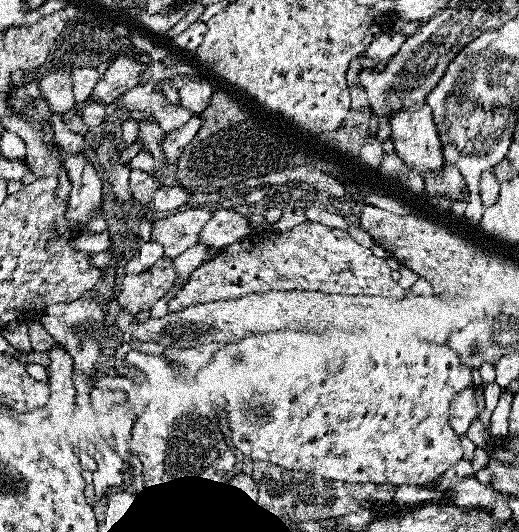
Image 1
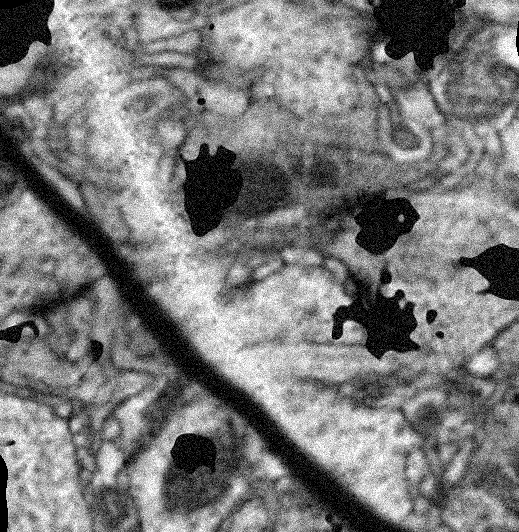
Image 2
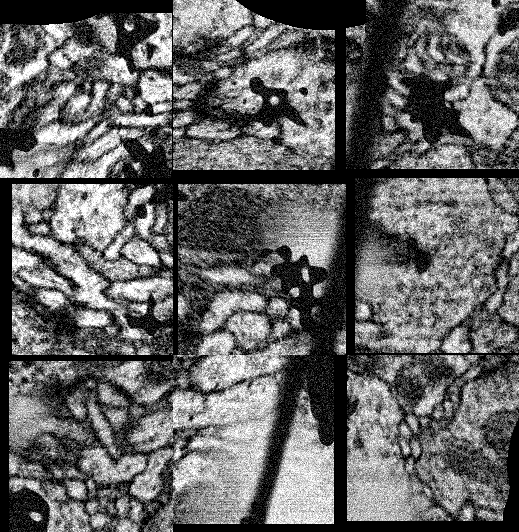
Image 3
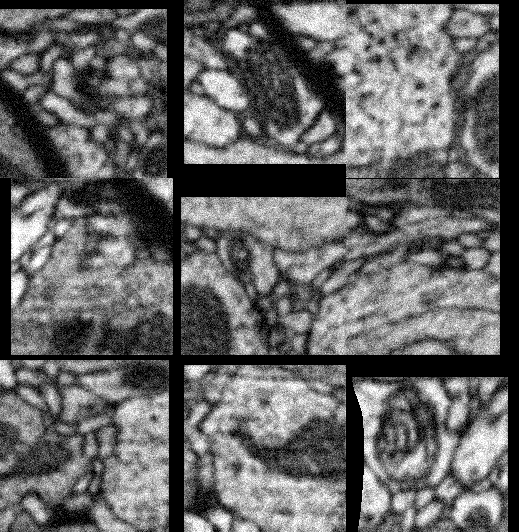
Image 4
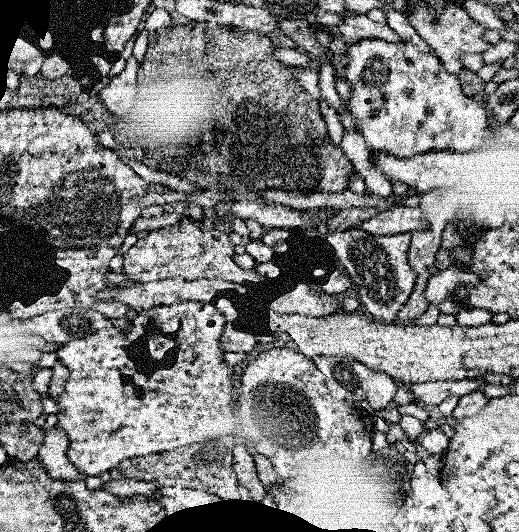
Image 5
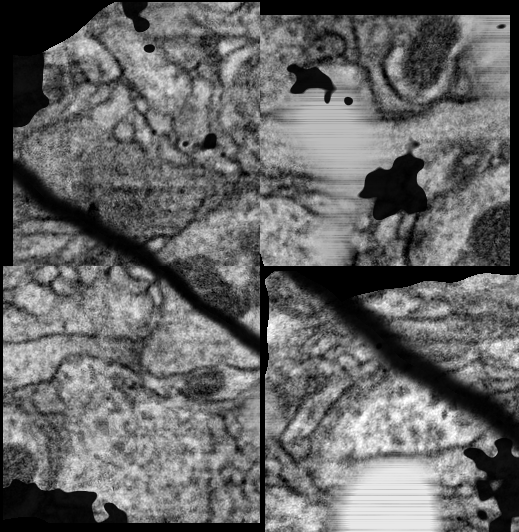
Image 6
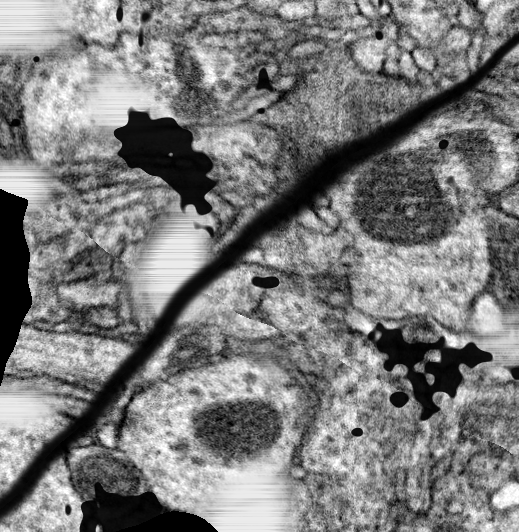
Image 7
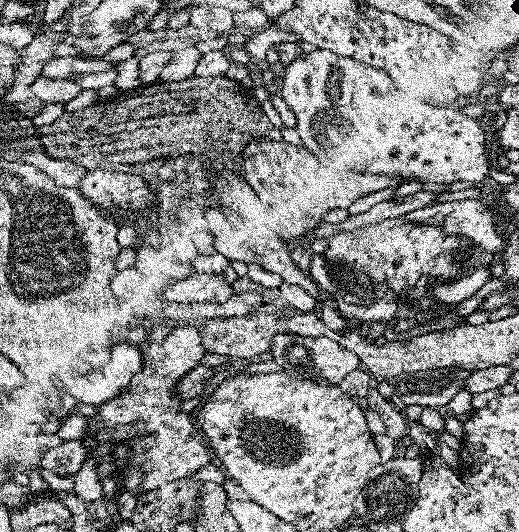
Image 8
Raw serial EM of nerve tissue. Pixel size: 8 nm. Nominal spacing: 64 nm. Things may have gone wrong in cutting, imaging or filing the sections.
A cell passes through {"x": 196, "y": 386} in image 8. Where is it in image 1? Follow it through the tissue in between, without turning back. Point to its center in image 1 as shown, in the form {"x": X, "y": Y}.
{"x": 190, "y": 359}

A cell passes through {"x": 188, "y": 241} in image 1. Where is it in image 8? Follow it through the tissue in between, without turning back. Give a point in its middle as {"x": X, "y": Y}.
{"x": 201, "y": 288}

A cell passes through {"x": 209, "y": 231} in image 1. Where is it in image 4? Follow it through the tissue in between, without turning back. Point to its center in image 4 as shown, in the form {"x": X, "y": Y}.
{"x": 468, "y": 241}

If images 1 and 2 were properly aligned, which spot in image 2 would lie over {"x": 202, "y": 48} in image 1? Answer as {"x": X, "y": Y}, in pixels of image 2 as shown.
{"x": 193, "y": 51}

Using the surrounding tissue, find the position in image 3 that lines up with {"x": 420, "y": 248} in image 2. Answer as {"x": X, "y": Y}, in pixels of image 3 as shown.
{"x": 385, "y": 236}

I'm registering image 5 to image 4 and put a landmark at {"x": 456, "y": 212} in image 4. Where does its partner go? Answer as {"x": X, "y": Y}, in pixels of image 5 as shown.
{"x": 250, "y": 196}

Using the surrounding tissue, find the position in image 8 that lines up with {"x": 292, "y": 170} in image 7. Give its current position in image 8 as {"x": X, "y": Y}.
{"x": 245, "y": 175}

